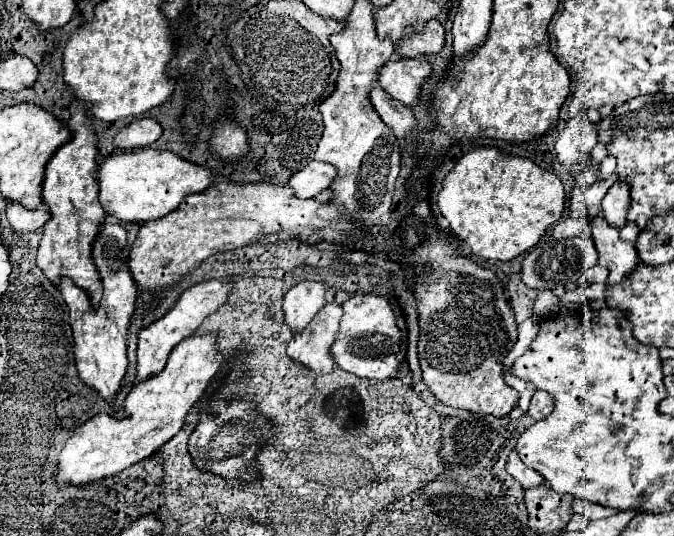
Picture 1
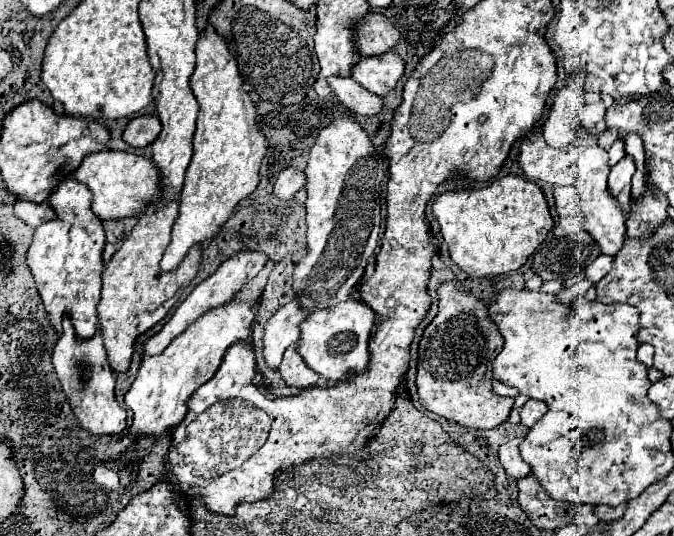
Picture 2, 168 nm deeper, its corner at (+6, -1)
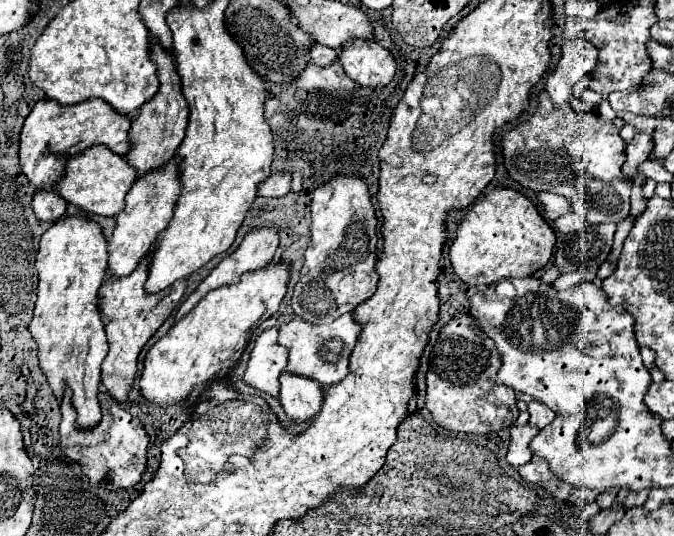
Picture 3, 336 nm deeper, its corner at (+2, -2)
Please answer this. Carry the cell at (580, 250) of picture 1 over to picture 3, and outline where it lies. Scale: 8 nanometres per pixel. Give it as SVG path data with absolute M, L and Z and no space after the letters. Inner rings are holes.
M612 223L592 227L586 225L574 235L558 237L554 249L554 267L558 267L560 273L572 273L580 265L600 265L612 249L614 231L616 227Z

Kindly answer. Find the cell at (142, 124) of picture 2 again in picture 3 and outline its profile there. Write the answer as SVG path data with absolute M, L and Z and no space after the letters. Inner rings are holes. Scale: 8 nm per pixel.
M150 39L152 45L152 57L154 63L158 65L158 79L160 79L160 89L154 95L154 99L150 99L148 103L144 103L144 107L140 107L140 115L132 121L130 133L128 133L128 141L130 141L130 151L126 155L126 161L138 171L138 175L142 177L150 167L158 167L158 163L166 163L166 159L170 159L170 155L176 153L178 145L184 139L186 133L186 123L188 123L188 103L182 95L182 87L180 87L180 75L176 71L174 65L174 57L164 51L156 39Z

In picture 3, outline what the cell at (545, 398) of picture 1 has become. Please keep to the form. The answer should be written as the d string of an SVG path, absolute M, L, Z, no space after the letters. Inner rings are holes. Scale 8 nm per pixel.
M530 401L530 403L528 403L528 413L530 413L528 425L538 427L538 429L546 427L546 425L552 423L554 417L556 417L556 413L554 413L548 405L544 405L544 403L540 403L540 401Z

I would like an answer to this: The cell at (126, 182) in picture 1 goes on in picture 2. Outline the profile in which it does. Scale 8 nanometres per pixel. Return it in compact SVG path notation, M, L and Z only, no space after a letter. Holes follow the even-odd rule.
M104 150L104 152L94 152L88 154L86 160L82 160L80 168L74 170L74 180L86 184L94 198L92 198L92 210L100 220L118 220L118 218L128 218L128 216L140 216L146 206L156 202L158 194L158 170L152 164L152 160L138 156L138 154L128 154L128 152L114 152L114 150Z

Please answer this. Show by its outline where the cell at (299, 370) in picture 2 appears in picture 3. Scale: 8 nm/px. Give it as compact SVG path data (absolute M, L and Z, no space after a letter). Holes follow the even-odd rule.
M282 373L280 375L280 401L286 413L294 423L314 417L322 405L322 387L318 381L296 375Z

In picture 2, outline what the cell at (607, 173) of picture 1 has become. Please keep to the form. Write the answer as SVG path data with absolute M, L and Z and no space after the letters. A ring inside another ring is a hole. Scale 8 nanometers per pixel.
M607 127L598 134L598 142L600 142L602 148L610 148L612 142L614 142L618 136L620 136L620 132L618 132L616 128Z

